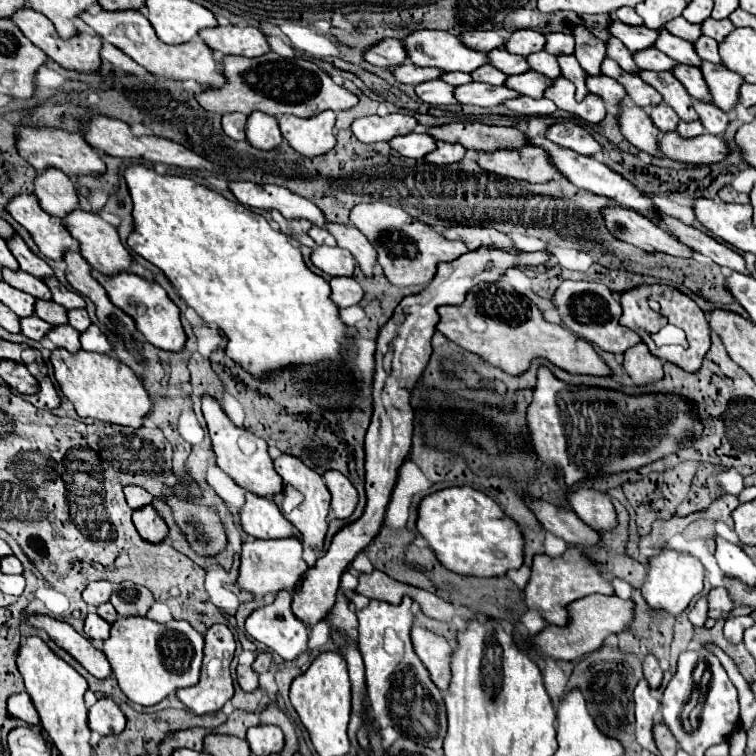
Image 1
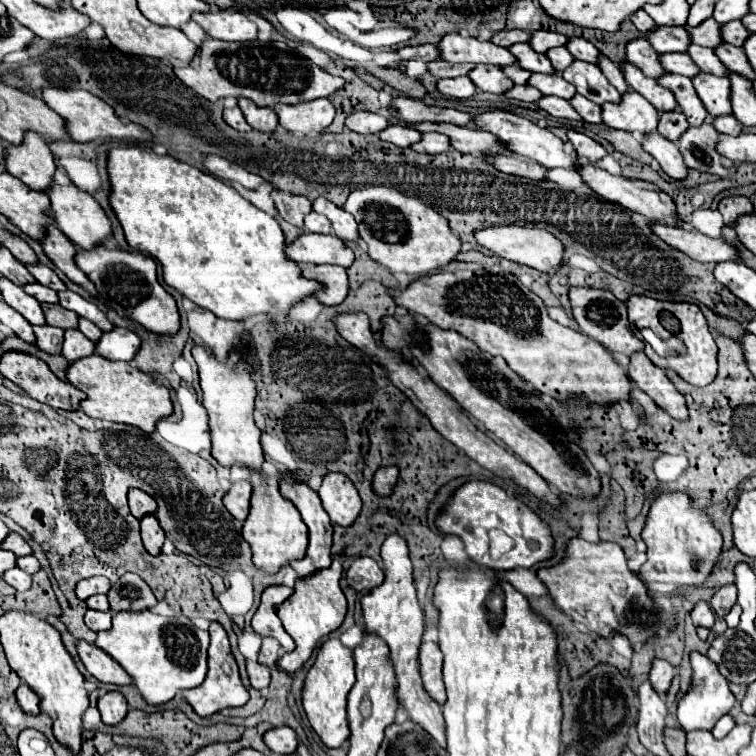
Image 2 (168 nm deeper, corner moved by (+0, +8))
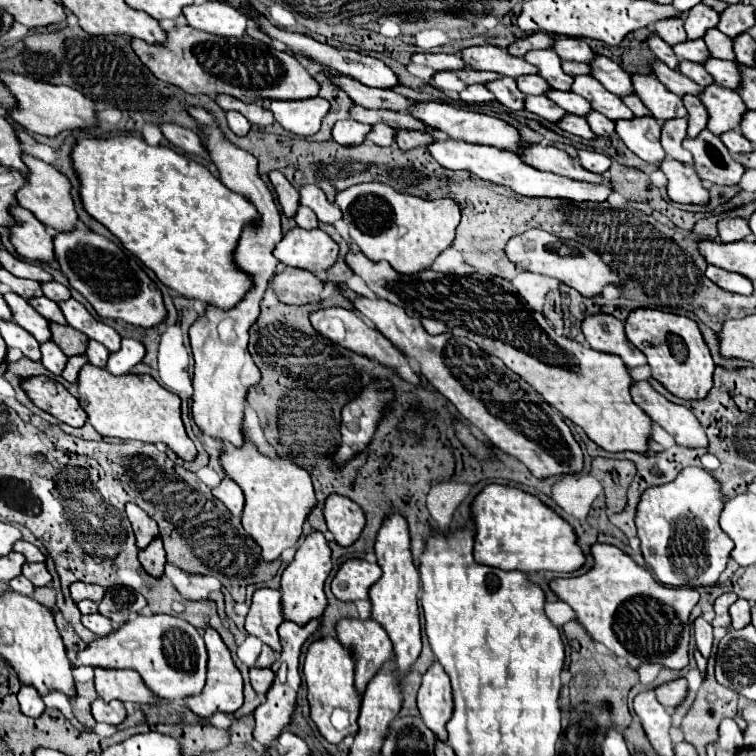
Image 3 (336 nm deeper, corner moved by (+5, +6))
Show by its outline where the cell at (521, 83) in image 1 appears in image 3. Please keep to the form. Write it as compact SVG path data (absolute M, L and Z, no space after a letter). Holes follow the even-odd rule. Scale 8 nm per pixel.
M550 90L550 100L554 100L560 108L564 108L570 114L576 116L588 116L592 112L592 106L578 94L574 92L558 92L558 90Z

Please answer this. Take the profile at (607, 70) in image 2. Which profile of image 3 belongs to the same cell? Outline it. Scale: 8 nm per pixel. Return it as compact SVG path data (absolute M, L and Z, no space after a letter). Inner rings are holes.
M628 96L628 98L622 98L622 100L624 100L624 104L626 104L636 116L652 116L650 110L642 104L642 100L640 100L638 96Z

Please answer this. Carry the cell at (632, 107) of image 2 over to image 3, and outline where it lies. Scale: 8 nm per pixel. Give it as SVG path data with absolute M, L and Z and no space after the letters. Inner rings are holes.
M650 116L634 120L618 120L616 134L636 156L640 156L648 164L658 166L666 158L666 152L660 146L660 126Z

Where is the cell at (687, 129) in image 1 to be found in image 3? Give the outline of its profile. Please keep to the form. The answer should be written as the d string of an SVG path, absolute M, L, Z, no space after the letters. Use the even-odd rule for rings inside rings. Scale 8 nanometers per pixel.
M704 130L698 138L686 138L684 148L694 154L694 168L708 184L736 186L744 174L744 166L734 160L718 136Z

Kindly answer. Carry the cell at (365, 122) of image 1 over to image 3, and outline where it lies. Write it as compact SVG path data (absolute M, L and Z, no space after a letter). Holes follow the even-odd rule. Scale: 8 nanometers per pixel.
M342 120L342 122L336 122L334 128L332 128L332 140L342 144L342 146L358 146L364 142L366 138L366 132L370 130L368 124L362 124L362 122L356 122L356 120Z

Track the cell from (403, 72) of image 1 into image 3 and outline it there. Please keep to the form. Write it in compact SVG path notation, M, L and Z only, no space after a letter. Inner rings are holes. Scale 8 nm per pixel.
M464 68L462 72L456 72L456 76L460 80L464 80L466 84L488 84L488 82L494 82L494 80L500 78L500 74L478 72L478 70L472 70L472 68Z

